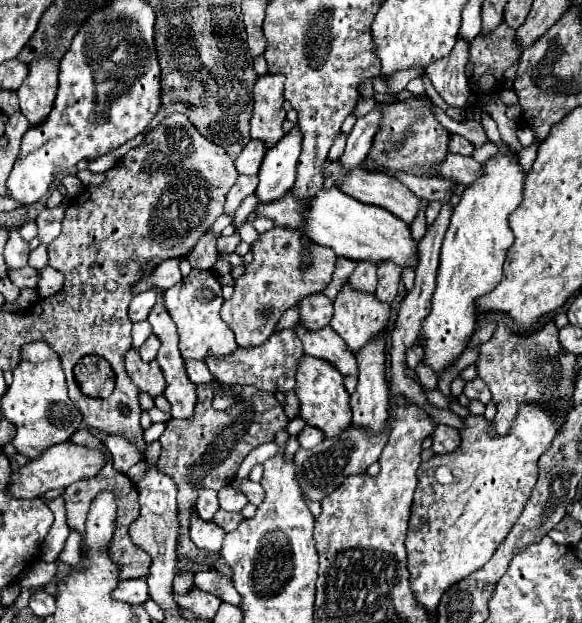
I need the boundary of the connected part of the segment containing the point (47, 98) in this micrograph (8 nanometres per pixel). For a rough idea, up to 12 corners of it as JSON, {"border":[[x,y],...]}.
{"border":[[59,63],[29,65],[19,107],[29,125],[41,125],[57,97]]}

